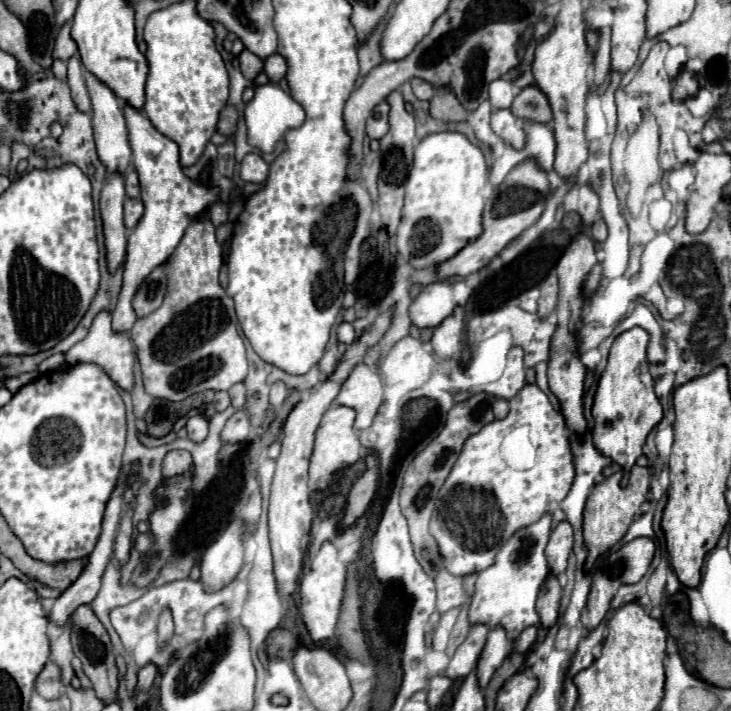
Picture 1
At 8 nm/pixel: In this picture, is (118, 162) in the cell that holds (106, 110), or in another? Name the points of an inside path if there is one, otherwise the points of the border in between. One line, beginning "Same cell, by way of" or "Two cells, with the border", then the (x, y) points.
Same cell, by way of (110, 138)

